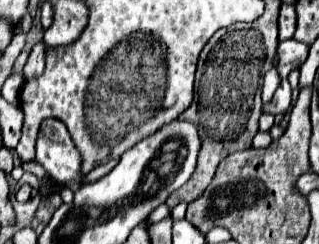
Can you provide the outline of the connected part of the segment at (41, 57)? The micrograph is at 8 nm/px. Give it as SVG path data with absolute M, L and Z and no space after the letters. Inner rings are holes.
M43 41L37 43L23 68L24 80L30 80L34 77L40 76L45 69L45 52L46 45Z

